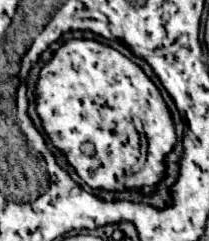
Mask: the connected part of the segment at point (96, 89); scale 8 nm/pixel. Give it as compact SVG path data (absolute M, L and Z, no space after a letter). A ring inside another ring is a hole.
M67 40L41 68L35 84L35 98L45 134L51 144L65 154L67 162L89 188L109 192L139 190L143 196L157 190L157 184L165 178L165 158L175 148L177 134L161 90L133 60L99 40ZM85 142L95 144L93 156L85 156L81 152Z

